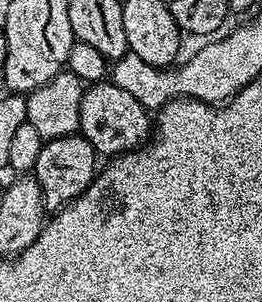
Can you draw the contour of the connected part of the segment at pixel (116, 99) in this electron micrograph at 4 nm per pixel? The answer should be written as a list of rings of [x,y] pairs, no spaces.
[[[110,80],[90,83],[83,91],[80,100],[80,124],[78,133],[82,134],[89,144],[93,144],[96,155],[118,156],[126,154],[129,150],[138,150],[140,145],[148,141],[153,130],[152,115],[138,102],[130,92],[117,88],[117,84]]]

